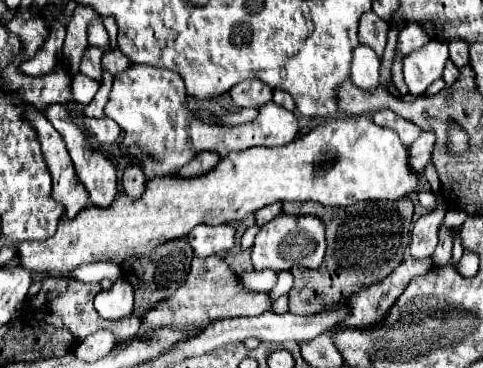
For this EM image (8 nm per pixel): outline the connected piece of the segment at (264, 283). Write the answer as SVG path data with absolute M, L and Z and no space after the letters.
M252 271L252 273L240 273L242 283L252 289L252 291L262 291L262 293L270 293L276 285L276 271Z

